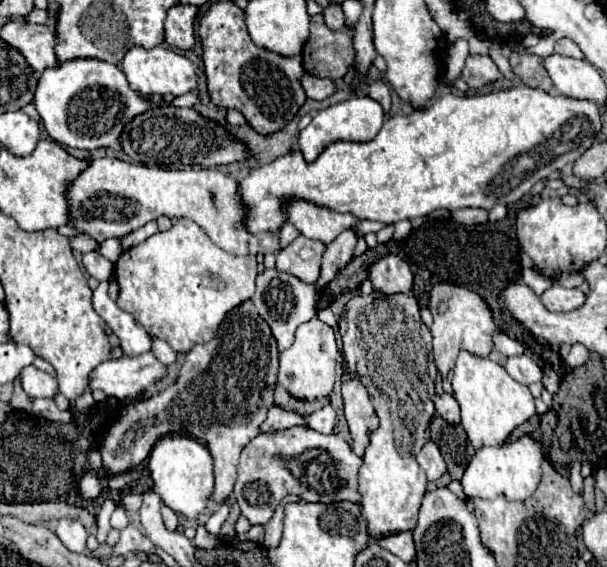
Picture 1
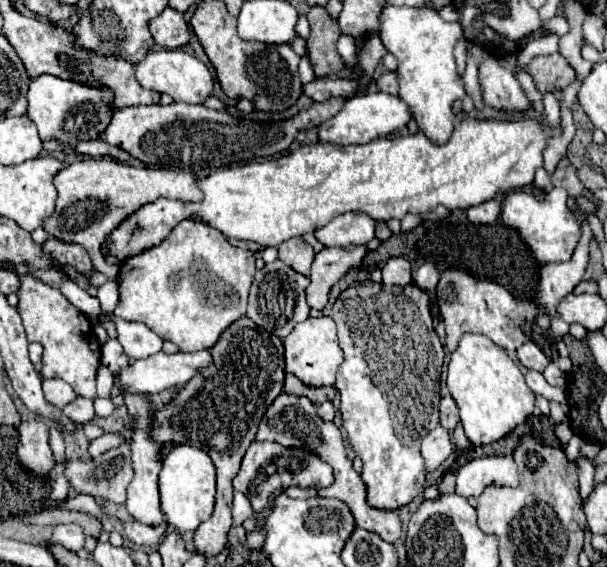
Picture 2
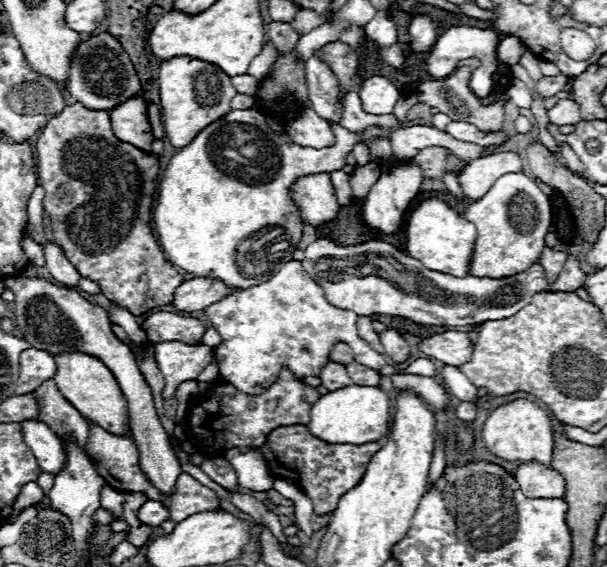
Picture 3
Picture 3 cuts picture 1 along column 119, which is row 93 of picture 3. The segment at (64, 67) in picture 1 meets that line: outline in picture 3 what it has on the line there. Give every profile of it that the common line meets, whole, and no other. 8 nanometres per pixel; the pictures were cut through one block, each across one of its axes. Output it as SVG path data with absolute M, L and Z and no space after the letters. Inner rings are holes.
M102 32L96 36L88 36L74 50L74 56L70 60L70 72L66 78L66 92L76 102L82 102L88 110L110 112L126 100L138 96L142 92L142 84L122 44L110 32Z

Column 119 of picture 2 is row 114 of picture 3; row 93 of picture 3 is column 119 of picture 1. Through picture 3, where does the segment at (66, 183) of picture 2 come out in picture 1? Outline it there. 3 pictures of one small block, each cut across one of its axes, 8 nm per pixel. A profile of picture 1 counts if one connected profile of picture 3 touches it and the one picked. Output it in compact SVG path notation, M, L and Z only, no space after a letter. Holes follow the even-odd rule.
M98 158L70 184L70 224L94 240L124 236L150 220L168 216L194 220L216 246L230 254L276 254L280 230L252 234L246 228L248 208L240 200L240 184L215 168L192 166L172 170L161 166L130 164L118 158Z

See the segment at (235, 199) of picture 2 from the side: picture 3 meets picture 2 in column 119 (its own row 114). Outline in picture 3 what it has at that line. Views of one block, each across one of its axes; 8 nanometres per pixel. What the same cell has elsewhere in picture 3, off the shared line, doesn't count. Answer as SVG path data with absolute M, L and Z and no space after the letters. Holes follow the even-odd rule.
M230 110L214 124L206 126L186 148L180 148L170 158L162 174L160 194L156 206L152 209L152 220L166 258L174 266L194 276L222 280L228 288L234 290L246 290L270 280L282 264L292 260L292 252L302 238L304 222L298 206L290 198L290 188L294 186L294 182L310 174L342 170L346 164L346 154L352 150L354 142L364 142L366 138L376 134L390 136L388 128L368 128L362 134L354 134L340 124L332 124L332 132L336 136L336 144L330 148L316 150L298 146L286 134L270 130L264 116L254 110ZM248 236L252 236L250 240L254 240L250 242L254 244L252 258L236 258L238 244Z

